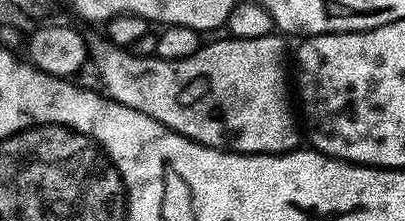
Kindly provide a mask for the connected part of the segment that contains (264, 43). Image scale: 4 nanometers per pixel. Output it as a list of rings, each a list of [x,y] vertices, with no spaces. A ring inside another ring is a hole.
[[[271,34],[269,36],[265,36],[264,38],[248,38],[247,40],[235,40],[233,38],[225,38],[226,40],[214,40],[211,42],[203,43],[201,48],[196,50],[196,54],[192,54],[188,58],[184,58],[183,60],[161,60],[160,57],[155,56],[153,54],[147,54],[147,56],[133,56],[133,51],[127,50],[122,46],[106,46],[106,49],[103,50],[102,53],[98,56],[98,76],[102,79],[101,87],[104,89],[105,95],[109,96],[111,100],[115,100],[116,102],[120,102],[124,106],[128,106],[132,110],[140,110],[140,114],[148,114],[148,118],[156,118],[156,122],[160,122],[164,126],[168,126],[174,132],[179,132],[182,136],[187,136],[189,140],[194,140],[197,144],[203,144],[204,146],[208,146],[209,148],[221,148],[224,152],[292,152],[295,151],[299,147],[300,141],[298,141],[298,132],[300,136],[300,128],[294,125],[294,116],[296,120],[296,112],[290,109],[290,100],[292,104],[292,92],[286,89],[286,44],[281,35]]]

